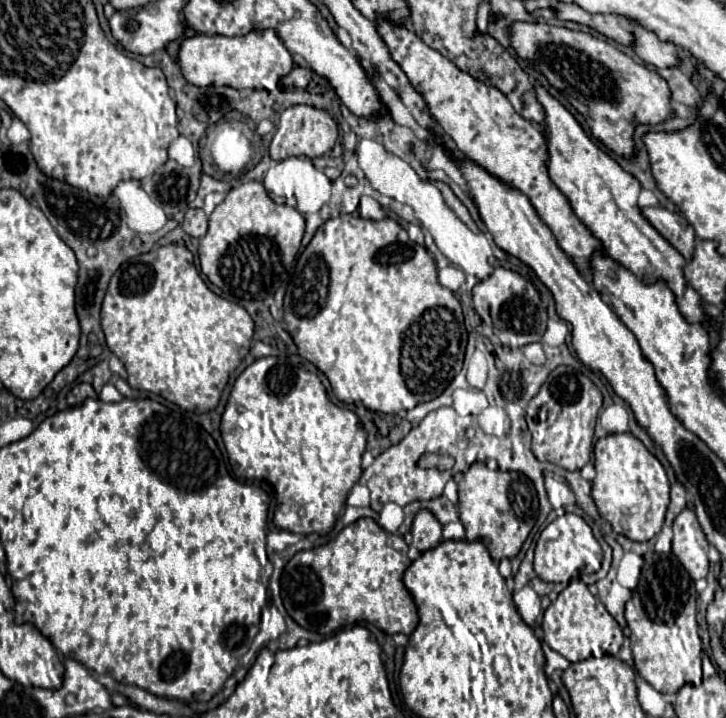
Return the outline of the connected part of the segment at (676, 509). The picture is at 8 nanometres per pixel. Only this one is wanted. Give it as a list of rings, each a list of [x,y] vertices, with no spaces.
[[[673,483],[671,485],[671,503],[667,507],[667,515],[665,515],[665,523],[671,525],[673,519],[687,507],[687,491],[681,483]]]

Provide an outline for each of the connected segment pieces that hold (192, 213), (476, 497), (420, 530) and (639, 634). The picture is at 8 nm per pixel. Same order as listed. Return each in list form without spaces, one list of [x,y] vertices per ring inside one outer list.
[[[189,209],[181,227],[191,237],[203,237],[207,233],[207,215],[203,213],[203,209]]]
[[[473,463],[459,481],[459,519],[469,533],[469,541],[481,541],[493,561],[515,557],[535,525],[539,513],[537,491],[531,479],[513,471],[491,471],[485,463]]]
[[[423,509],[417,513],[413,521],[411,535],[413,535],[413,547],[419,553],[425,553],[443,541],[443,527],[439,521],[435,521],[435,515],[431,511]]]
[[[655,553],[647,559],[625,619],[631,629],[635,669],[659,693],[677,693],[683,685],[701,683],[701,639],[695,621],[695,587],[673,555]]]

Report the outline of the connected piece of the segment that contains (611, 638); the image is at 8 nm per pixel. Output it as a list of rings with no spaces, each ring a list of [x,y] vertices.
[[[575,579],[571,581],[551,603],[545,611],[543,619],[543,641],[557,653],[561,653],[565,659],[571,663],[577,663],[581,659],[587,659],[593,655],[593,647],[599,647],[603,653],[613,653],[617,655],[621,643],[623,643],[623,631],[619,623],[607,613],[605,605],[591,595],[589,587],[581,581]]]

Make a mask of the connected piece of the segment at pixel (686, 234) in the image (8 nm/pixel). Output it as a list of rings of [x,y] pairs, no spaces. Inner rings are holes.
[[[649,207],[643,209],[643,215],[687,261],[693,259],[695,231],[681,213],[671,213],[665,207]]]

